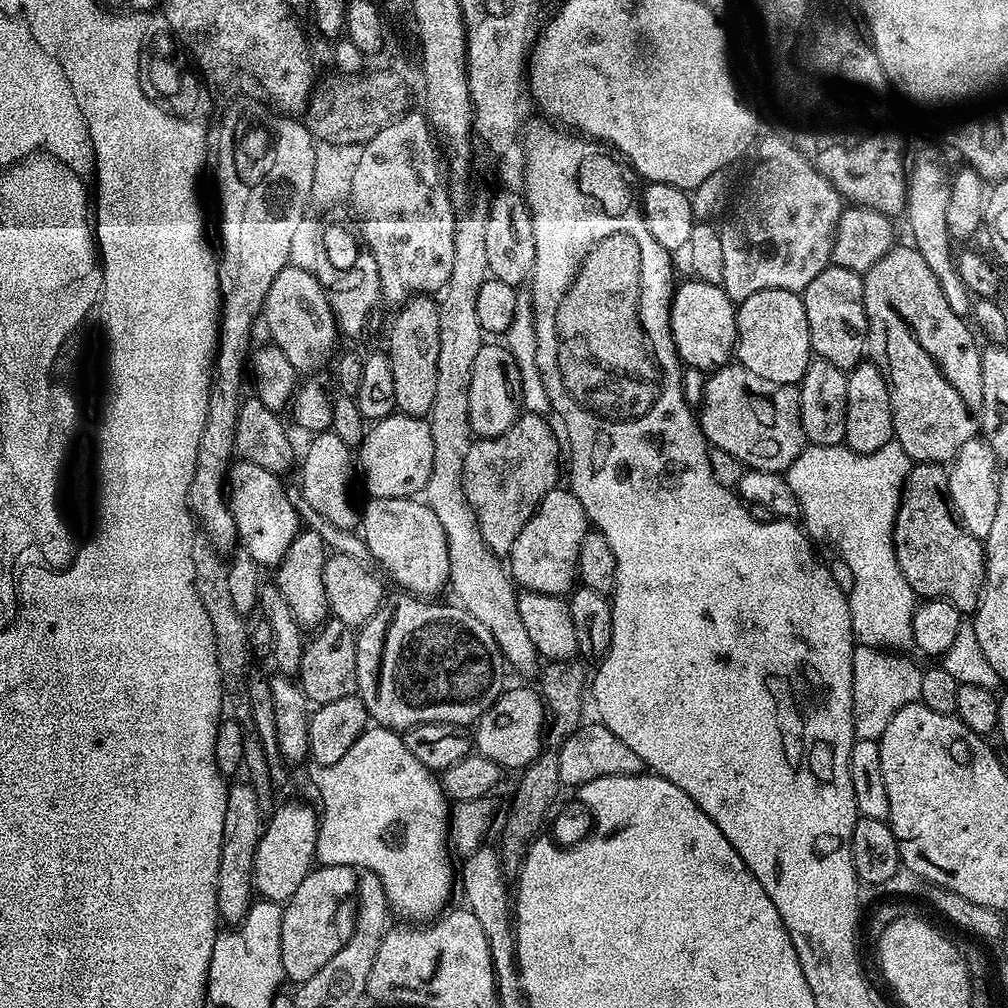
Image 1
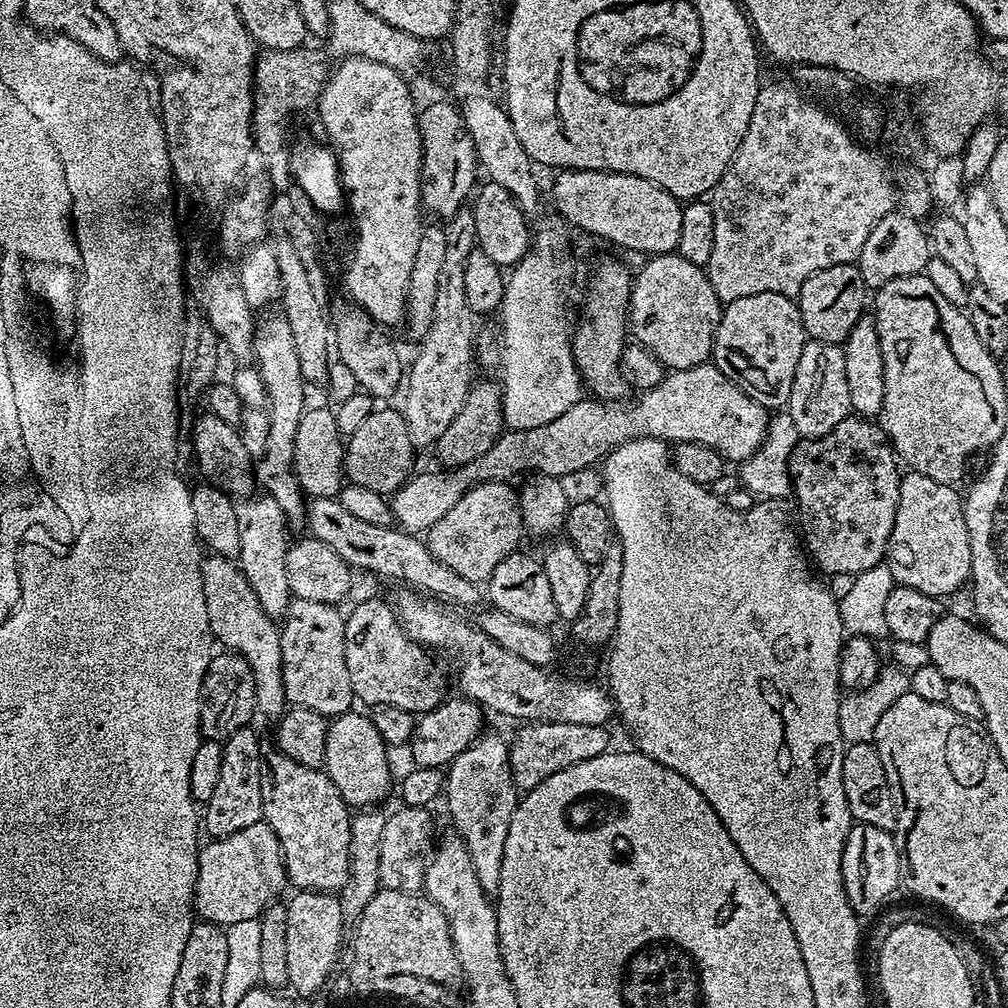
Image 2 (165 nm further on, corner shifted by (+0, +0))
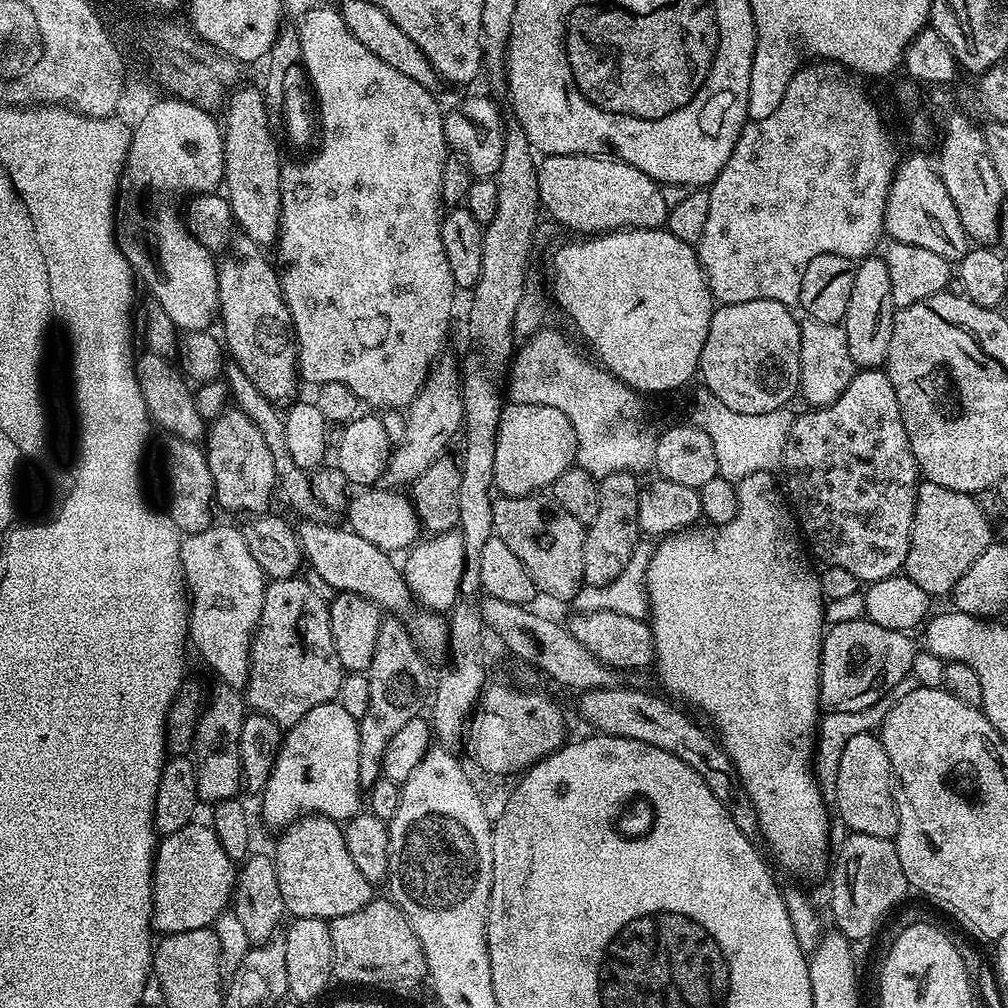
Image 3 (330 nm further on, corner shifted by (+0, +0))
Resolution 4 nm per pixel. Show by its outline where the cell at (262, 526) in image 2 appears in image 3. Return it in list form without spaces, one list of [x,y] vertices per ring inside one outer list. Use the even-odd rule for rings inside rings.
[[[228,406],[207,425],[206,455],[214,478],[214,500],[228,512],[264,514],[277,491],[274,456],[262,438],[262,430],[237,406]]]

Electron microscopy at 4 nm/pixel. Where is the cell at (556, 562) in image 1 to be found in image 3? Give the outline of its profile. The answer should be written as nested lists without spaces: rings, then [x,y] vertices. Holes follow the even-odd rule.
[[[508,402],[501,407],[500,424],[496,428],[494,446],[494,474],[492,483],[495,491],[502,496],[530,496],[547,489],[553,480],[576,463],[576,436],[571,420],[562,410],[551,406],[516,404]]]

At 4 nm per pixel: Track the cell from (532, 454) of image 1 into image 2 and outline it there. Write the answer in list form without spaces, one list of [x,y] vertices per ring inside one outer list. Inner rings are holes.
[[[487,480],[484,484],[475,484],[469,492],[462,494],[458,502],[454,502],[454,507],[447,514],[442,514],[433,528],[429,528],[426,533],[426,546],[445,566],[450,566],[454,574],[462,574],[470,582],[479,585],[487,581],[489,576],[494,574],[494,566],[502,562],[511,552],[517,551],[521,547],[520,535],[525,535],[526,529],[524,519],[520,513],[520,498],[515,487],[511,488],[511,483],[502,480]]]

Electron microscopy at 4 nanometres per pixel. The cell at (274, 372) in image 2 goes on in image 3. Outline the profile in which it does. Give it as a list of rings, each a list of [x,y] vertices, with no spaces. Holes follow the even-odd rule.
[[[236,234],[231,237],[226,251],[219,257],[217,270],[217,298],[219,300],[219,319],[224,319],[223,343],[227,351],[233,352],[234,362],[258,386],[258,390],[273,402],[291,401],[298,385],[296,366],[296,334],[292,331],[292,315],[280,291],[280,278],[273,261],[264,257],[265,249],[250,237]]]

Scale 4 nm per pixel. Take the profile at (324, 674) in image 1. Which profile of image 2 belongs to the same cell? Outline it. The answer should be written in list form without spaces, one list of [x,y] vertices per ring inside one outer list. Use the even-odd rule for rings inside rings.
[[[293,599],[279,625],[282,686],[286,690],[289,705],[314,710],[329,718],[351,712],[354,708],[350,670],[346,670],[346,616],[340,610],[334,604]]]

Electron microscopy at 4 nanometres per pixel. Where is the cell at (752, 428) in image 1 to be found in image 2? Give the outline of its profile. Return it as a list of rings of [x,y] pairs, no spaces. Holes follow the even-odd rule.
[[[705,362],[693,368],[677,368],[669,371],[664,380],[654,386],[653,389],[641,391],[633,404],[629,402],[601,402],[595,398],[581,398],[577,403],[560,414],[552,422],[538,426],[536,429],[524,431],[505,430],[500,437],[482,454],[482,458],[474,458],[474,462],[466,462],[457,468],[439,470],[440,472],[417,471],[402,487],[390,496],[390,512],[395,523],[405,532],[413,534],[427,533],[454,507],[454,502],[462,498],[474,487],[475,484],[484,484],[487,480],[511,481],[511,476],[519,472],[539,473],[541,476],[555,476],[565,478],[588,468],[591,464],[599,465],[604,457],[618,446],[622,446],[631,440],[641,440],[644,436],[653,436],[656,440],[671,442],[673,445],[685,444],[686,442],[698,442],[702,446],[710,446],[725,461],[743,462],[756,452],[764,444],[770,427],[769,409],[762,407],[750,394],[746,394],[737,384],[730,382],[722,370],[718,370],[715,364]]]

